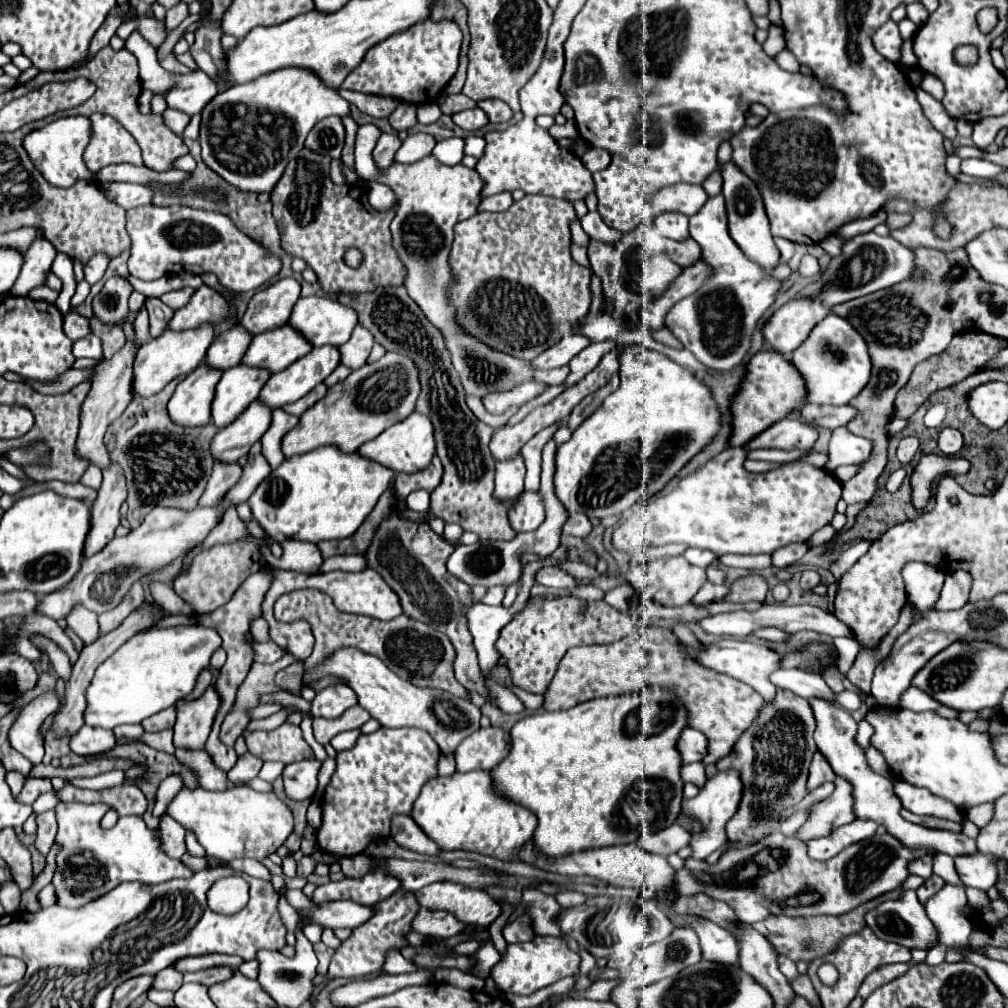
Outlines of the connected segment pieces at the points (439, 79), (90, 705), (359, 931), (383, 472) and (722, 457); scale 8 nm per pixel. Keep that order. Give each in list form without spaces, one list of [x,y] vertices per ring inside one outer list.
[[[424,19],[414,27],[394,33],[390,35],[390,39],[384,39],[382,43],[370,47],[362,63],[346,77],[346,81],[342,83],[342,89],[354,89],[354,91],[372,93],[372,95],[388,95],[406,103],[420,103],[420,105],[434,103],[458,69],[460,45],[462,45],[462,31],[452,19],[442,19],[442,21]]]
[[[204,625],[150,629],[134,635],[98,665],[86,689],[84,723],[114,729],[122,723],[142,723],[146,717],[172,707],[176,699],[190,695],[198,673],[208,667],[210,655],[220,645],[218,631]]]
[[[398,889],[394,891],[394,895],[384,899],[382,903],[376,903],[372,909],[374,915],[360,927],[352,929],[352,935],[346,941],[342,941],[342,945],[336,949],[328,971],[330,977],[366,977],[366,975],[380,973],[386,961],[386,953],[390,949],[400,951],[410,945],[406,935],[412,933],[412,919],[422,909],[422,905],[418,903],[412,891]]]
[[[322,447],[310,455],[282,461],[256,487],[248,503],[252,517],[260,523],[272,541],[300,539],[320,543],[320,537],[346,539],[356,533],[364,519],[372,513],[378,497],[390,485],[394,471],[366,457],[342,455],[336,447]]]
[[[726,451],[700,465],[694,473],[682,477],[678,487],[668,495],[658,497],[652,503],[638,505],[632,515],[618,529],[614,529],[612,545],[618,551],[632,553],[646,547],[646,541],[650,541],[650,547],[684,543],[686,547],[708,549],[716,555],[716,559],[730,553],[774,553],[784,545],[808,541],[814,531],[828,525],[836,513],[840,491],[842,485],[824,469],[794,461],[768,473],[748,473],[744,469],[744,453]]]

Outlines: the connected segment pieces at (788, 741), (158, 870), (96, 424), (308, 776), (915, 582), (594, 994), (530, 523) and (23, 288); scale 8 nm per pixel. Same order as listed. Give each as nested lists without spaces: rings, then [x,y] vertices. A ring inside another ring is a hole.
[[[778,689],[776,699],[766,703],[758,719],[744,731],[734,749],[716,763],[718,771],[736,771],[742,779],[742,801],[730,823],[726,823],[728,849],[748,847],[762,841],[780,827],[782,809],[798,805],[806,795],[808,767],[816,753],[814,743],[814,713],[808,699],[788,691]]]
[[[58,803],[58,835],[60,847],[56,855],[56,871],[52,885],[56,889],[56,905],[78,909],[86,903],[110,893],[124,881],[140,881],[158,885],[170,879],[189,878],[194,872],[180,861],[172,861],[160,849],[160,831],[152,831],[140,817],[118,819],[116,827],[102,829],[100,819],[110,807],[104,803]]]
[[[126,323],[124,325],[124,333],[128,337],[128,343],[118,351],[114,353],[108,361],[102,361],[100,365],[96,367],[86,367],[86,369],[70,369],[66,375],[62,375],[62,383],[50,383],[50,387],[46,387],[44,383],[34,383],[34,389],[40,391],[40,393],[64,393],[64,391],[70,391],[74,385],[82,383],[82,381],[90,381],[92,383],[92,389],[82,405],[82,415],[80,415],[80,433],[78,433],[78,441],[76,441],[76,455],[84,461],[88,461],[92,467],[86,469],[86,473],[82,475],[82,483],[86,487],[92,487],[92,489],[98,489],[100,483],[102,483],[102,473],[100,469],[106,469],[110,467],[110,455],[108,455],[108,449],[104,445],[104,435],[108,431],[108,427],[122,415],[122,411],[128,407],[128,403],[132,401],[132,395],[130,395],[130,375],[132,375],[132,367],[130,363],[134,361],[134,345],[130,343],[130,337],[132,337],[132,325]]]
[[[302,761],[294,765],[286,765],[282,779],[284,779],[284,791],[292,801],[304,801],[310,799],[316,793],[316,775],[320,769],[320,761]]]
[[[910,561],[902,567],[902,579],[906,583],[906,593],[912,603],[934,605],[944,583],[944,573],[928,563]]]
[[[598,979],[594,981],[586,991],[580,991],[580,993],[574,993],[570,991],[572,997],[586,997],[586,999],[596,999],[596,1001],[602,1001],[602,999],[608,999],[610,991],[620,983],[620,979]]]
[[[522,491],[508,509],[508,519],[514,531],[534,531],[546,519],[544,499],[540,491]]]
[[[42,235],[32,243],[32,247],[24,253],[24,265],[22,271],[10,289],[12,295],[28,295],[30,289],[46,285],[46,277],[50,273],[50,265],[56,257],[54,245],[46,241]]]

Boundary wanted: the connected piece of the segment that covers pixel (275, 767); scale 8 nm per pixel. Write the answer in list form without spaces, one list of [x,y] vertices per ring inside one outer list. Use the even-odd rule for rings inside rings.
[[[264,762],[258,777],[264,779],[264,781],[274,781],[282,773],[282,769],[284,769],[284,763],[282,762]]]

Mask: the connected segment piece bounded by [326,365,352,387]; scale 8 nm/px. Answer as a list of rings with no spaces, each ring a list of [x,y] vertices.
[[[338,365],[332,373],[330,373],[330,379],[326,379],[326,385],[328,387],[332,387],[332,385],[336,385],[336,383],[340,383],[340,381],[344,381],[348,375],[350,375],[352,371],[348,369],[348,367],[344,367],[344,365]]]

